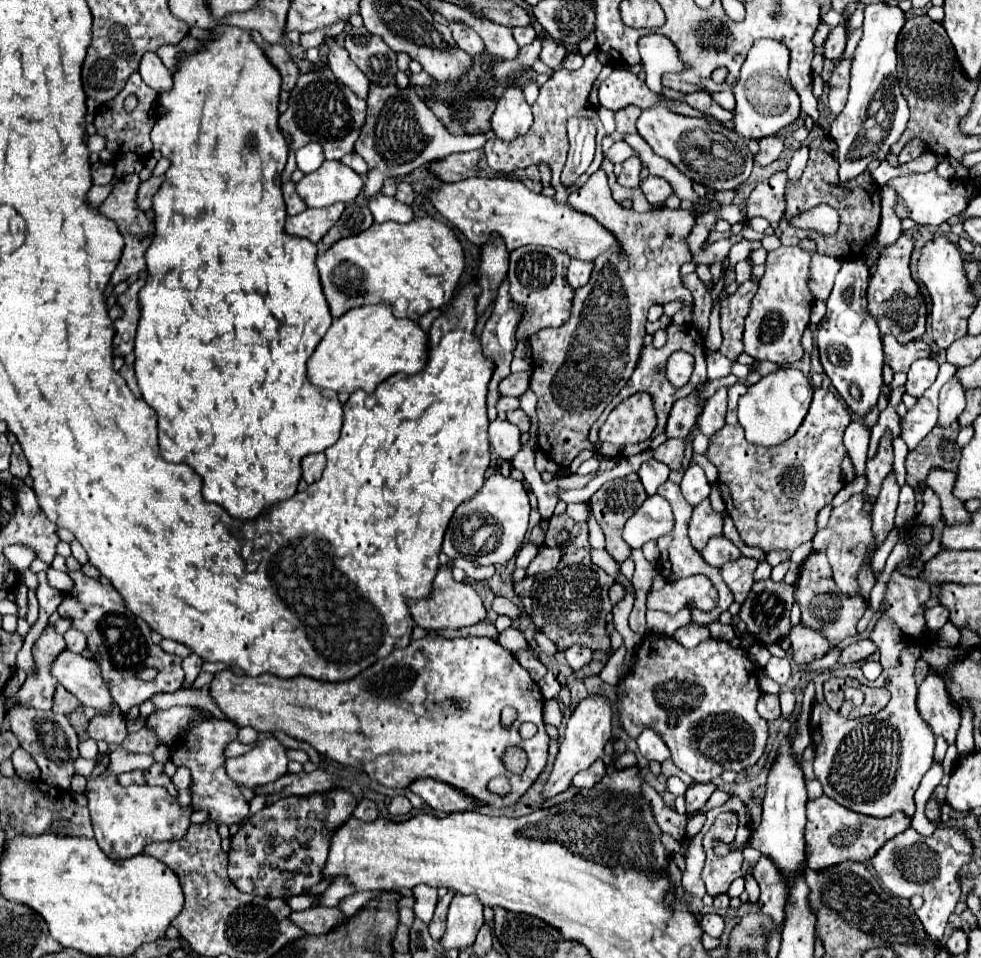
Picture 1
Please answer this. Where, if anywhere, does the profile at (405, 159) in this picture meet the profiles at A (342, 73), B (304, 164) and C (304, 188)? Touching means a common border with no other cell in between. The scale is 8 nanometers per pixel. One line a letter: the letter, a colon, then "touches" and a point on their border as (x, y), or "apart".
A: touches (368, 91)
B: apart
C: touches (362, 186)

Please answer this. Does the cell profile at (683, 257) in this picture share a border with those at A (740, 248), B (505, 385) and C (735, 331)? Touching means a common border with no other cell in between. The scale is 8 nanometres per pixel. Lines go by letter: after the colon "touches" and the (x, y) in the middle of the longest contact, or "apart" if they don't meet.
A: apart
B: touches (530, 378)
C: apart

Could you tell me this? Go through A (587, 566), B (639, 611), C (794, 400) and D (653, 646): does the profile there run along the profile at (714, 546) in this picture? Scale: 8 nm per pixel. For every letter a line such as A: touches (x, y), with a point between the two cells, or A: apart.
A: apart
B: apart
C: apart
D: apart

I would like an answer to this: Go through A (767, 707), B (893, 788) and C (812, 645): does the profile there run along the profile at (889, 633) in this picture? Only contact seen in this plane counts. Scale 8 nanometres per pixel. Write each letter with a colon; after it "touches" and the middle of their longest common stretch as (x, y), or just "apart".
A: apart
B: touches (899, 658)
C: apart

